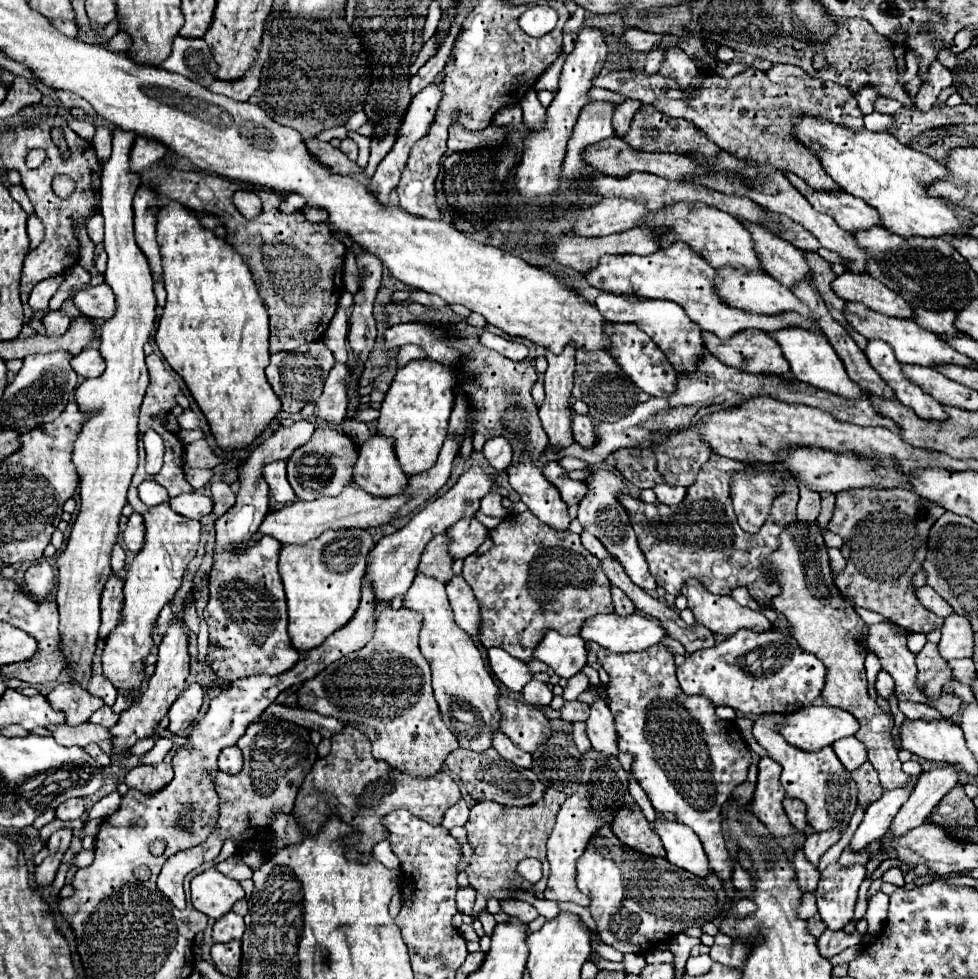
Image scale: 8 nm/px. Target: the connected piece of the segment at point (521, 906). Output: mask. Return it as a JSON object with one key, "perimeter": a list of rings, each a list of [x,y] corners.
{"perimeter":[[[502,900],[500,902],[500,908],[508,914],[508,916],[518,916],[522,922],[526,920],[526,924],[530,924],[536,916],[540,916],[536,912],[536,908],[532,908],[530,904],[526,902],[520,902],[520,900]]]}

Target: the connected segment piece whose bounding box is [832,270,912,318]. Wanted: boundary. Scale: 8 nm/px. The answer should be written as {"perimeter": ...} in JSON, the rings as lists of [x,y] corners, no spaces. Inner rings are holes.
{"perimeter":[[[844,272],[832,282],[832,290],[850,302],[860,302],[874,312],[894,316],[894,318],[912,318],[912,308],[896,292],[874,280],[870,274]]]}

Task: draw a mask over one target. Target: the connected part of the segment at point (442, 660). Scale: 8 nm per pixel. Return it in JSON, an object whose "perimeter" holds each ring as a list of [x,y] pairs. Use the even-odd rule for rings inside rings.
{"perimeter":[[[418,574],[404,598],[404,606],[424,616],[424,624],[420,630],[420,650],[432,668],[434,696],[446,726],[458,738],[460,748],[474,752],[488,750],[492,746],[492,736],[496,734],[496,730],[500,730],[500,690],[486,670],[484,660],[470,636],[456,626],[450,602],[444,592],[444,584]]]}

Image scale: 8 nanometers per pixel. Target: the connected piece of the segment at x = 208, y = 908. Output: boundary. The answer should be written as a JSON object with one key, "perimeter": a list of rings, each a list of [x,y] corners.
{"perimeter":[[[208,868],[192,880],[192,904],[202,914],[218,920],[228,914],[234,902],[244,898],[240,882],[220,874],[216,868]]]}

